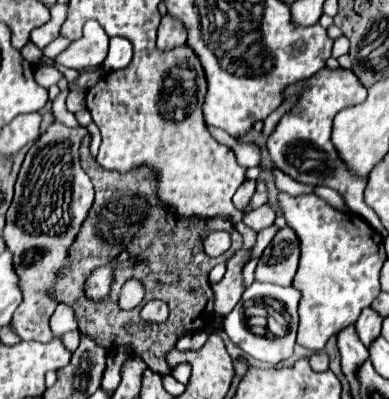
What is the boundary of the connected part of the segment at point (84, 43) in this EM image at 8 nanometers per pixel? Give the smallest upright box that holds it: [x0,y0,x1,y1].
[56,20,108,72]

